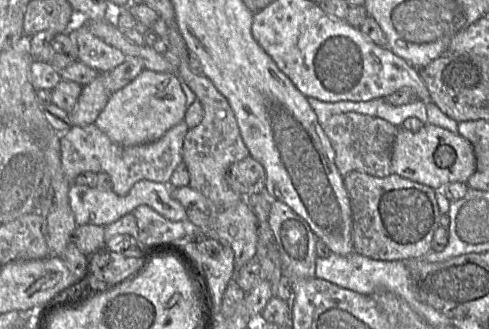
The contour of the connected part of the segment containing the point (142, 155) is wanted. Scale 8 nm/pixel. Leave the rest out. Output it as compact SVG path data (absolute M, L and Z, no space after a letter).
M181 121L158 140L136 146L122 146L110 140L94 123L71 126L60 135L61 164L67 179L73 180L82 172L107 173L112 180L112 190L125 196L136 182L148 180L169 183L172 173L183 162L182 147L188 128Z

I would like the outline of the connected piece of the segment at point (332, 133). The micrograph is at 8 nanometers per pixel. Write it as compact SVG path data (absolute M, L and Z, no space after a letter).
M356 112L335 114L322 127L335 151L335 164L342 176L351 171L374 177L386 177L393 173L391 155L398 127L382 118Z

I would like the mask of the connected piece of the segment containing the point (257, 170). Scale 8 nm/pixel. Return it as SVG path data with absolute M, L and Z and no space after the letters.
M248 156L233 163L225 173L229 187L243 198L265 191L266 172L253 157Z

